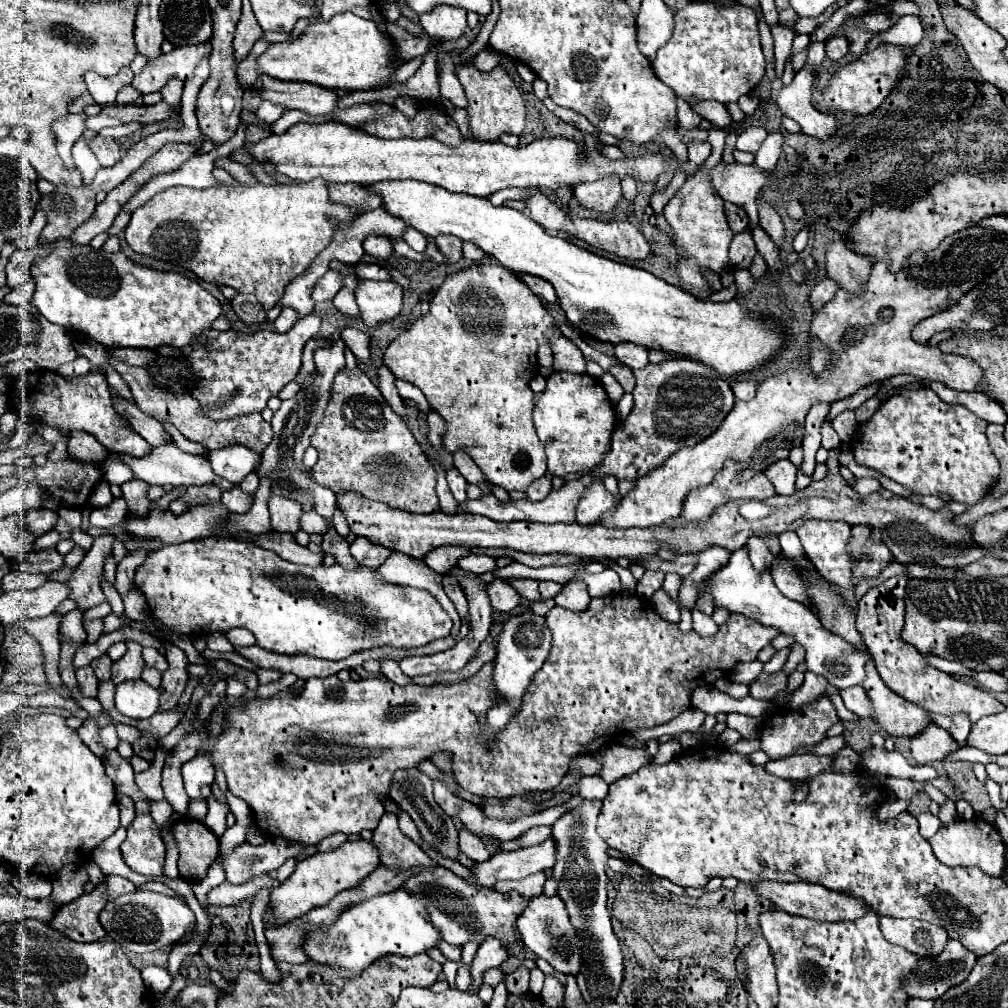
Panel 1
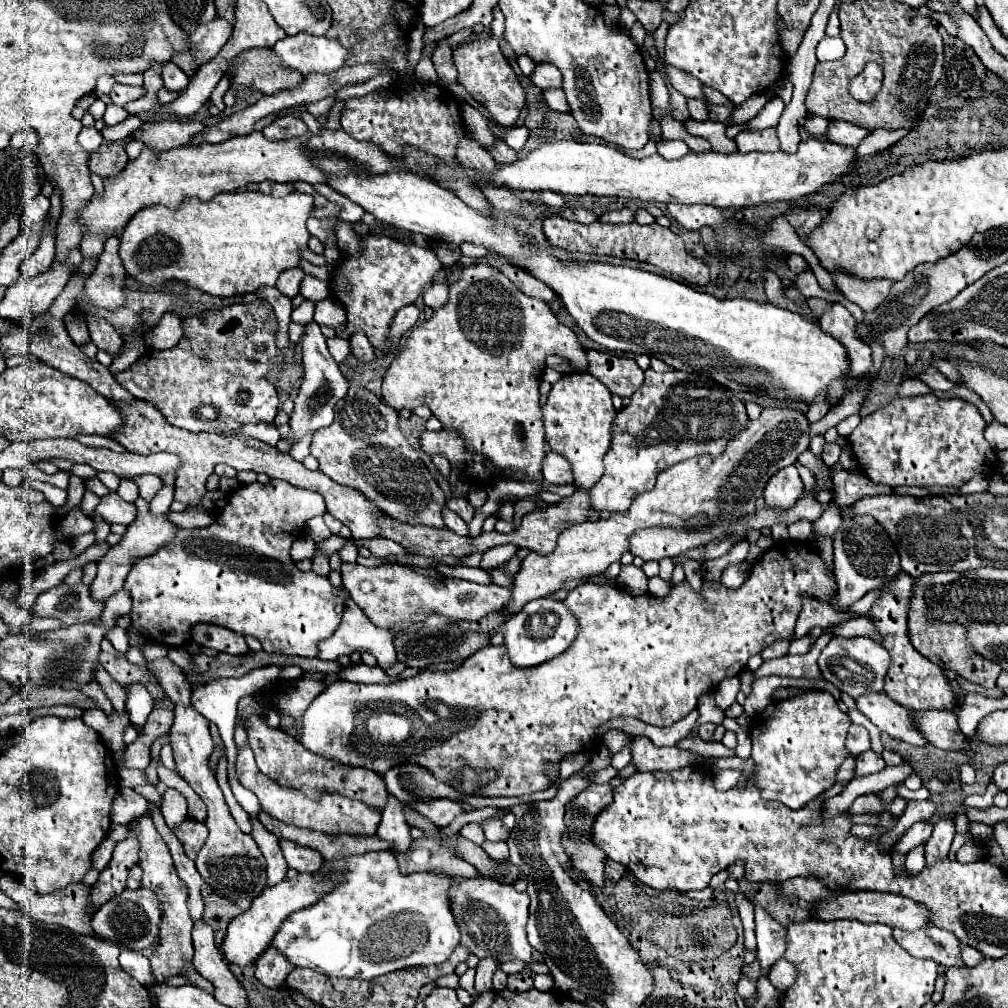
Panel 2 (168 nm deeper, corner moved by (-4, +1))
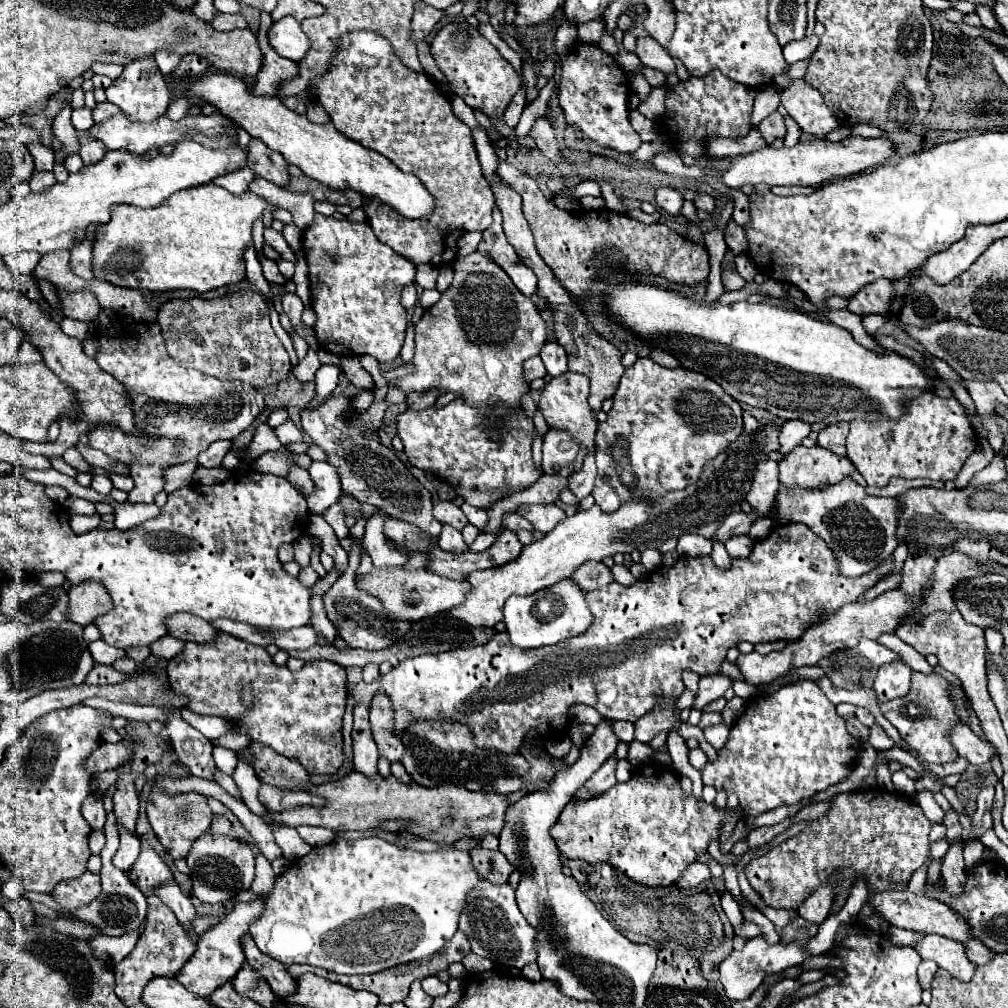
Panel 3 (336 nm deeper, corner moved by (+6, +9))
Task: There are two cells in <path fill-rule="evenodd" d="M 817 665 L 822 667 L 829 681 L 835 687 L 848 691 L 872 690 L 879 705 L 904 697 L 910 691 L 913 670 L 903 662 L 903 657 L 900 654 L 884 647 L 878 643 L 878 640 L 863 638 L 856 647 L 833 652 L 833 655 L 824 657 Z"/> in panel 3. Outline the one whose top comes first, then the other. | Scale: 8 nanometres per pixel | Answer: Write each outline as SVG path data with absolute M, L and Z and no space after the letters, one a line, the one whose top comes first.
M863 638L856 647L833 652L817 665L822 667L835 687L857 691L872 690L878 668L893 662L903 662L903 657L878 643L878 640Z
M905 662L881 665L872 688L878 704L907 695L911 686L911 675L913 675L913 670Z

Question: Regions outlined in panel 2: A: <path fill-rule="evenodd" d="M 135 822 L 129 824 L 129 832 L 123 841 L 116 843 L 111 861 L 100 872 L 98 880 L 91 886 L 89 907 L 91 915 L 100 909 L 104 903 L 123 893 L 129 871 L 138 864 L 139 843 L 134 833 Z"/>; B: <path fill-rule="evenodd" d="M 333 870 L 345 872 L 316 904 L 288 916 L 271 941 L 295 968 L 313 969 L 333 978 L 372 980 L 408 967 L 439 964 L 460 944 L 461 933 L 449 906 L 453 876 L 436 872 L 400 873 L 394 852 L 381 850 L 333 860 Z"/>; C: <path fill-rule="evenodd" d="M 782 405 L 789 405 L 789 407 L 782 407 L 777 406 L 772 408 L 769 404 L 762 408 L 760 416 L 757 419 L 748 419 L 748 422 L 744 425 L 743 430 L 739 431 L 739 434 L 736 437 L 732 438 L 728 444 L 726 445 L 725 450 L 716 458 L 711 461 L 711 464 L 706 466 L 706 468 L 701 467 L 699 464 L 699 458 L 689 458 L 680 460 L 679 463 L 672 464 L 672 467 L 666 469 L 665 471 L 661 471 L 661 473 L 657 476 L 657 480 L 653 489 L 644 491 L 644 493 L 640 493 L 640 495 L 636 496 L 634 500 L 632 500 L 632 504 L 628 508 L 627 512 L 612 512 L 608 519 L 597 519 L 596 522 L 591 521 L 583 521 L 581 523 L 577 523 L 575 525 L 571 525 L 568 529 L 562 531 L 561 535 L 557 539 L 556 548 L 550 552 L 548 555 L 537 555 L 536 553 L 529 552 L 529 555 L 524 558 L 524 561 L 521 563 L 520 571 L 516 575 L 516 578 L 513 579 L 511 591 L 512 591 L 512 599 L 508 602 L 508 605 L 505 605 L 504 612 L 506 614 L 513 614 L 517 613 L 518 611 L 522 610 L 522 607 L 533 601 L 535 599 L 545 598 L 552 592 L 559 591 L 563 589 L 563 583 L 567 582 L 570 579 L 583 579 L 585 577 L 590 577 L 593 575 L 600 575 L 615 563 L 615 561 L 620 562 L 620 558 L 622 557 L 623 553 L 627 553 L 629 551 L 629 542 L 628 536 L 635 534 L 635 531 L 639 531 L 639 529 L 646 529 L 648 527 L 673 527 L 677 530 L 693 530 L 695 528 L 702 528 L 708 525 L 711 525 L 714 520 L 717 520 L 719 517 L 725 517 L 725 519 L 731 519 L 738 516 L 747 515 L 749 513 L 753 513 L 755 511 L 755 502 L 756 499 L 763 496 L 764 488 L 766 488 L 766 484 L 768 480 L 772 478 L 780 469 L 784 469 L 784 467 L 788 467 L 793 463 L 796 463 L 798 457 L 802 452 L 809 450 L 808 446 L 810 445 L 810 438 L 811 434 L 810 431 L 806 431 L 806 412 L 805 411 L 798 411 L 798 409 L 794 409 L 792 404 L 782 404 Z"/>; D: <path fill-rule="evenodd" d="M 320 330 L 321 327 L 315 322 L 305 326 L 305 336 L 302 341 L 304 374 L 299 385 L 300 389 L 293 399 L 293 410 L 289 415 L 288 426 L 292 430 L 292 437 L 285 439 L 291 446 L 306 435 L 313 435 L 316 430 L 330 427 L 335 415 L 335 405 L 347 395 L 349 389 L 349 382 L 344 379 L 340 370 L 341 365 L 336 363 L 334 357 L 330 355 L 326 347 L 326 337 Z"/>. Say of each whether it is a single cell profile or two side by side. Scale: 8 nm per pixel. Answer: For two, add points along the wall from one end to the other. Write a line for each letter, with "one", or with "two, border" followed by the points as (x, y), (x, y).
A: one
B: one
C: one
D: one

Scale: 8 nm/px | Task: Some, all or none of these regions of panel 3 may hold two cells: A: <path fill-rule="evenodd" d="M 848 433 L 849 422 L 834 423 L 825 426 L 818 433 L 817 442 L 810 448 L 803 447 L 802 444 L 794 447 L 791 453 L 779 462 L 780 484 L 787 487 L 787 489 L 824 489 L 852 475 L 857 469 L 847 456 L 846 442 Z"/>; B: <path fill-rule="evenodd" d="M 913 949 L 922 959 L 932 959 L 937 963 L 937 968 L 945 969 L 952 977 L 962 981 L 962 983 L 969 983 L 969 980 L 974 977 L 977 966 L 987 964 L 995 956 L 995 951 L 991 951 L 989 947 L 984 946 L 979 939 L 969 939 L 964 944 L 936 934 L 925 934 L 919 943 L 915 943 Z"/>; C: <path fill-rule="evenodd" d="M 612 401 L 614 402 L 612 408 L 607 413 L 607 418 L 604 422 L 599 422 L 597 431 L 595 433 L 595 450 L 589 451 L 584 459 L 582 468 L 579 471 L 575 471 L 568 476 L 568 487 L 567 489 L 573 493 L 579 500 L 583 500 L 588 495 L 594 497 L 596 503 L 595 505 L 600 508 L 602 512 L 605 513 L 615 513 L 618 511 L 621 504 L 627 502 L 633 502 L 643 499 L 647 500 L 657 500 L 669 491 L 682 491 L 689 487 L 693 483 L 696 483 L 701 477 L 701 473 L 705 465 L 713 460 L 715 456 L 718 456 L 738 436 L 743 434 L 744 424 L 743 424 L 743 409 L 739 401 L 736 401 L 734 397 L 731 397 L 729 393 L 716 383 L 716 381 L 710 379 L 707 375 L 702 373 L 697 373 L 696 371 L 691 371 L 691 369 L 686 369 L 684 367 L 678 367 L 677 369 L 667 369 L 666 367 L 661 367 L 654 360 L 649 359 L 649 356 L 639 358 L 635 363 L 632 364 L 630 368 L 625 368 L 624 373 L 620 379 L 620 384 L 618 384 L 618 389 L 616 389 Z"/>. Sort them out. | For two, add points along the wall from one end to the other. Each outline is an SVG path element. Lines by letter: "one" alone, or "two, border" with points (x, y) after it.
A: two, border (816, 443), (839, 455), (846, 456)
B: two, border (965, 944), (966, 956), (977, 965)
C: two, border (595, 450), (596, 473), (591, 493)

